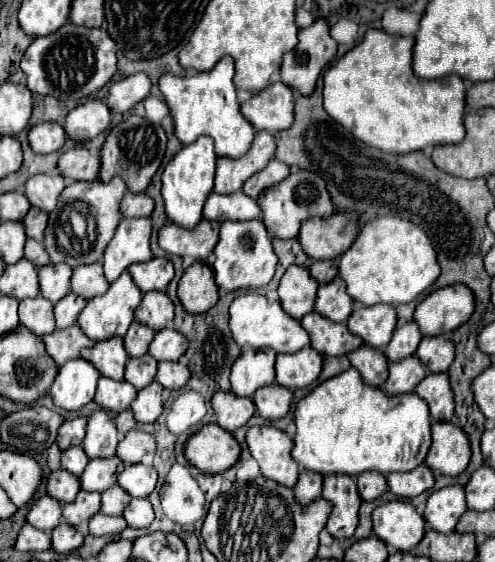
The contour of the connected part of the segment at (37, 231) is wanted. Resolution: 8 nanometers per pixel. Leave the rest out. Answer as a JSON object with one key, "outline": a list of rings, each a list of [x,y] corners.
{"outline":[[[30,209],[28,215],[24,217],[24,225],[26,225],[26,235],[42,241],[44,239],[44,227],[48,225],[48,213],[42,209]]]}

